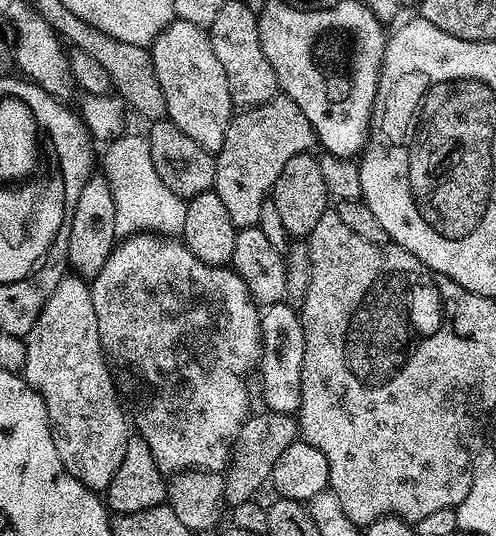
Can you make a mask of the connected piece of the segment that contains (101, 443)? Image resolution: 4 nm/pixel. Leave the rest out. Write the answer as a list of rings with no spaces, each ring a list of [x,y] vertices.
[[[76,275],[65,277],[57,285],[57,290],[48,294],[49,301],[41,312],[39,334],[41,333],[41,357],[46,361],[45,370],[35,380],[35,388],[41,394],[47,407],[49,423],[53,426],[53,438],[59,451],[63,467],[79,483],[88,489],[104,491],[109,488],[123,455],[127,455],[127,443],[131,439],[131,421],[125,418],[121,405],[117,402],[117,389],[109,374],[110,362],[99,339],[99,319],[95,319],[95,303],[91,303],[89,285]]]

